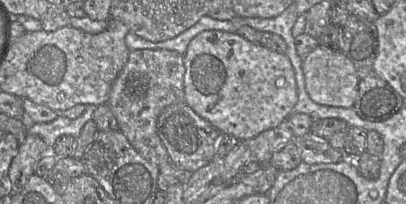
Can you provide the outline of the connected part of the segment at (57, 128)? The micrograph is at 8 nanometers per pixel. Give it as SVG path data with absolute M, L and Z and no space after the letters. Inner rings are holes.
M88 105L84 113L75 119L58 114L51 122L30 122L27 125L27 133L39 136L45 142L47 151L50 152L58 137L71 135L77 139L85 123L92 119L95 108L95 105Z

